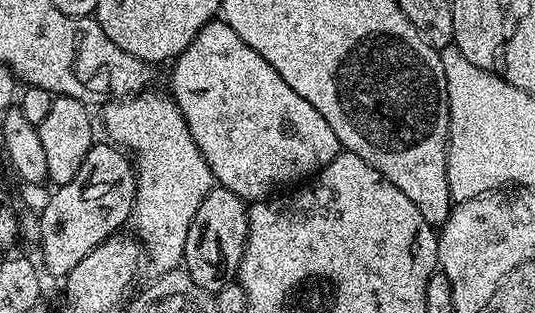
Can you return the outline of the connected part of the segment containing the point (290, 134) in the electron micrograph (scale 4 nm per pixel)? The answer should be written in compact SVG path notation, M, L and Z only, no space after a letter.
M217 17L213 22L203 25L203 29L199 29L195 41L191 41L191 45L187 45L187 49L183 49L183 53L172 60L172 67L173 72L169 75L169 88L167 88L168 94L183 113L187 127L191 129L191 137L199 145L214 180L243 200L268 199L274 192L281 189L276 189L276 187L281 187L284 183L294 182L293 184L296 184L298 181L308 180L316 175L322 167L326 167L342 150L341 142L337 140L331 125L327 125L327 121L319 113L319 109L315 109L315 105L311 105L311 101L303 101L303 97L299 97L299 93L295 93L295 89L291 89L291 85L287 85L287 81L283 81L283 77L279 77L279 73L275 73L275 69L271 69L271 65L267 65L267 61L263 61L263 57L259 57L259 53L255 53L255 49L251 49L251 45L246 44L243 37L239 37L239 33L235 33L235 29L231 29L231 25L225 23L224 18Z

